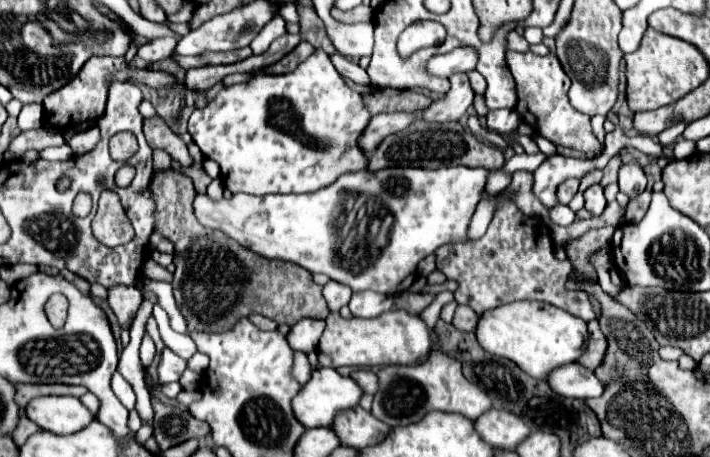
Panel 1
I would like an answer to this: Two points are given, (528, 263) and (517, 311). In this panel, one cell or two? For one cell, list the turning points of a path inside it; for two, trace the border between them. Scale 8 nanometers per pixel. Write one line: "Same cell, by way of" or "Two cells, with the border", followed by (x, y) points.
Two cells, with the border (479, 315), (504, 304), (531, 300), (551, 304), (566, 310), (566, 312), (570, 312), (570, 314), (585, 320), (587, 323)

